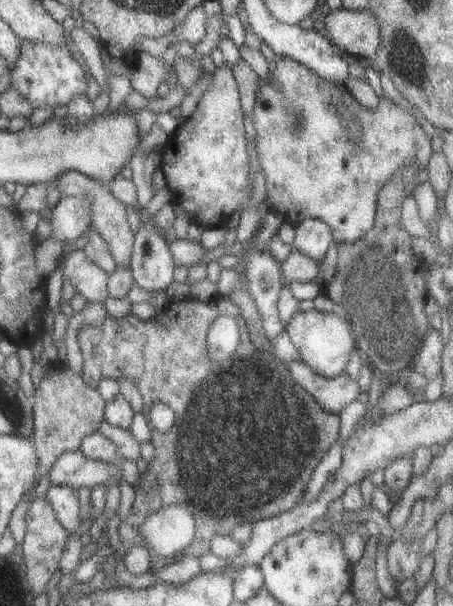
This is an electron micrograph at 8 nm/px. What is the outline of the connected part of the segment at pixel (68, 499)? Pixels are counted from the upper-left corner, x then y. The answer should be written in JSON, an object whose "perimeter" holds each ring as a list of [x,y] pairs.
{"perimeter":[[[50,486],[45,497],[55,514],[55,519],[67,532],[68,537],[80,526],[80,508],[78,507],[77,491],[69,486]]]}

